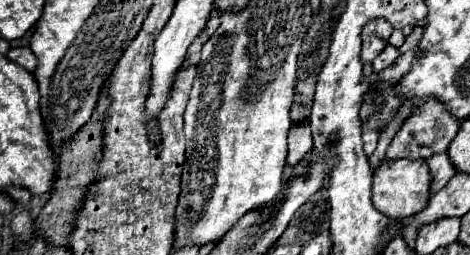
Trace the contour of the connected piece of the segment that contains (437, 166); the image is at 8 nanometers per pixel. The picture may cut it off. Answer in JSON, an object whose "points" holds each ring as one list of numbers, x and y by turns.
{"points":[[436,154,432,158,426,160,428,168,430,168,430,176,432,176,432,182,430,182,430,194,436,194,440,192,440,188,444,188,444,184,454,176,454,166,452,162,448,160,448,154]]}

